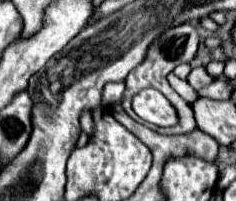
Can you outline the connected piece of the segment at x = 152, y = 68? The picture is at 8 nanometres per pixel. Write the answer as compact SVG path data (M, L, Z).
M181 24L179 28L171 28L171 32L165 32L155 44L151 44L149 52L147 52L147 58L143 60L143 64L139 64L139 68L131 70L125 78L125 84L127 84L127 90L125 90L125 96L123 96L123 108L127 114L131 114L131 98L143 90L143 88L155 88L155 90L161 90L163 96L167 100L173 102L175 110L177 110L177 116L179 116L179 124L171 126L171 128L159 128L155 126L153 130L159 132L159 134L187 134L187 132L193 132L195 130L195 118L193 118L193 108L191 104L187 104L167 82L167 74L173 72L175 66L183 64L183 62L191 62L195 58L195 52L197 52L197 44L199 44L199 36L197 36L197 30L195 26L191 24Z

